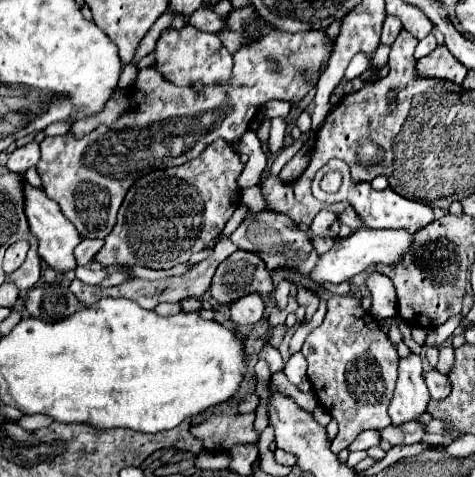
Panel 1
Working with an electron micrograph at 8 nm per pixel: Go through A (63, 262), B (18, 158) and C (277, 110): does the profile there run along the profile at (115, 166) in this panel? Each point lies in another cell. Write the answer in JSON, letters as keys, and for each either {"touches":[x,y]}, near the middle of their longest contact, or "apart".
{"A":{"touches":[61,212]},"B":{"touches":[40,154]},"C":{"touches":[276,99]}}

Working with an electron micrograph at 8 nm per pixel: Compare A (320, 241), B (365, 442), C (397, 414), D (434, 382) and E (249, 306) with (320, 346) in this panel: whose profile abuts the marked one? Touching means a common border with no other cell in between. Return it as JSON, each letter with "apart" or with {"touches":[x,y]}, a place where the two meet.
{"A":"apart","B":{"touches":[361,432]},"C":{"touches":[392,391]},"D":"apart","E":"apart"}

